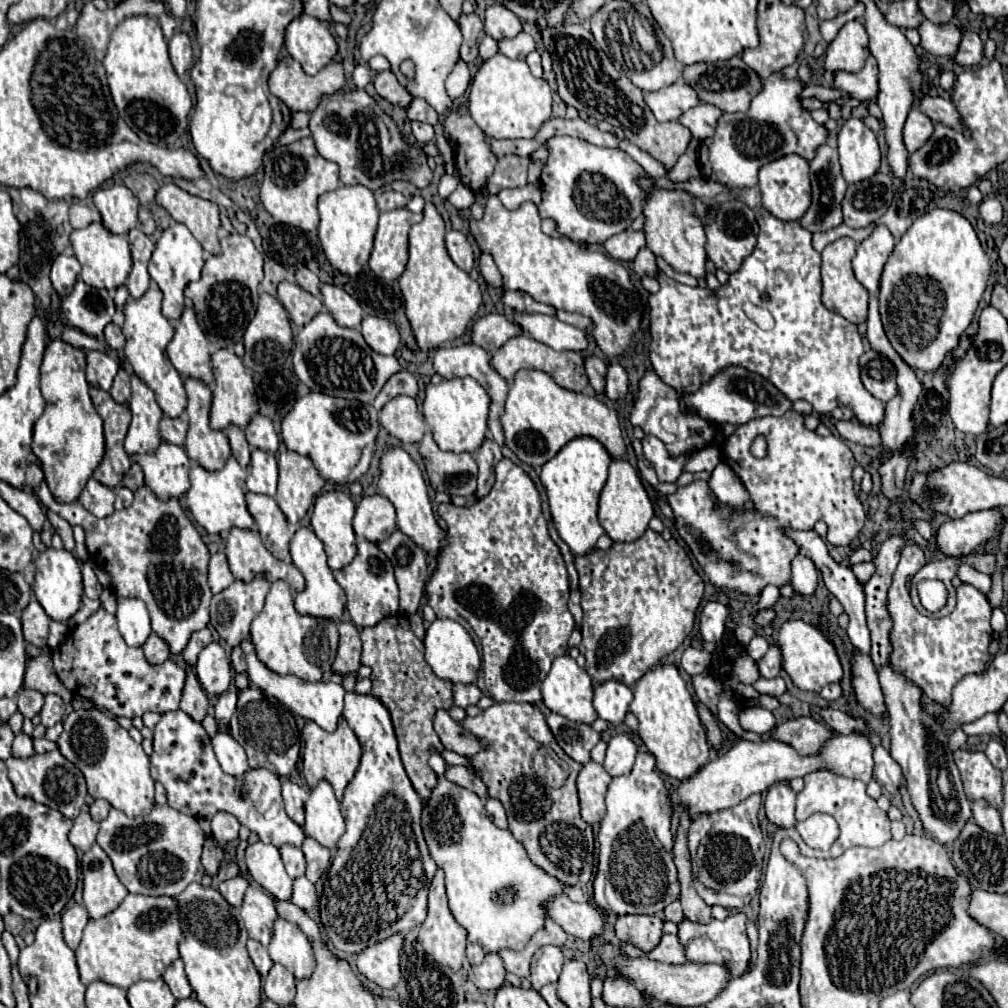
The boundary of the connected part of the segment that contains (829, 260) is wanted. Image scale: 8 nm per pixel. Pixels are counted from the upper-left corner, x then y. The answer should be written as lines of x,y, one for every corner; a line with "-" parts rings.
848,236
834,240
822,250
822,284
824,284
822,304
832,312
842,314
846,320
860,324
860,322
866,322
866,316
868,316
868,292
854,278
854,272
850,266
854,252
856,252
856,242

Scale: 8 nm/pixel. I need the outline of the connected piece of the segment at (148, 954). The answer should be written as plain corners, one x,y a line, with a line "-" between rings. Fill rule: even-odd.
128,894
114,912
98,920
88,920
84,928
84,938
76,948
80,980
86,986
102,980
124,990
128,990
138,980
156,980
180,956
180,940
182,930
174,898

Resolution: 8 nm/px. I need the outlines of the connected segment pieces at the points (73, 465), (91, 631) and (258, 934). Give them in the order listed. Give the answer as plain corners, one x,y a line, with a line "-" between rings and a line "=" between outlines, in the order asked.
62,340
48,344
42,360
42,396
46,410
34,426
32,450
42,462
44,478
58,502
72,502
84,490
88,478
102,462
104,432
102,418
92,406
86,382
86,352
=
104,608
94,612
86,622
78,624
58,648
52,650
52,648
44,646
44,650
50,652
50,658
54,662
54,670
56,670
56,676
60,678
60,682
72,694
76,692
80,698
88,700
96,708
102,708
102,710
112,712
114,716
126,716
126,718
142,716
144,712
164,714
164,712
170,712
170,710
178,710
186,672
172,660
166,660
162,664
150,664
146,660
142,648
126,646
126,642
122,640
120,632
118,632
114,614
108,614
=
250,884
240,906
240,914
248,930
248,936
252,940
258,940
262,946
268,946
272,938
272,924
278,916
272,896
268,896
262,886

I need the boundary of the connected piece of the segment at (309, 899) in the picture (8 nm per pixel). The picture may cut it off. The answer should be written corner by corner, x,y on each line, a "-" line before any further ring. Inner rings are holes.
300,876
294,880
294,894
290,898
292,904
296,904
298,908
302,910
310,910
316,902
316,890
314,890
314,884
306,878
306,876

